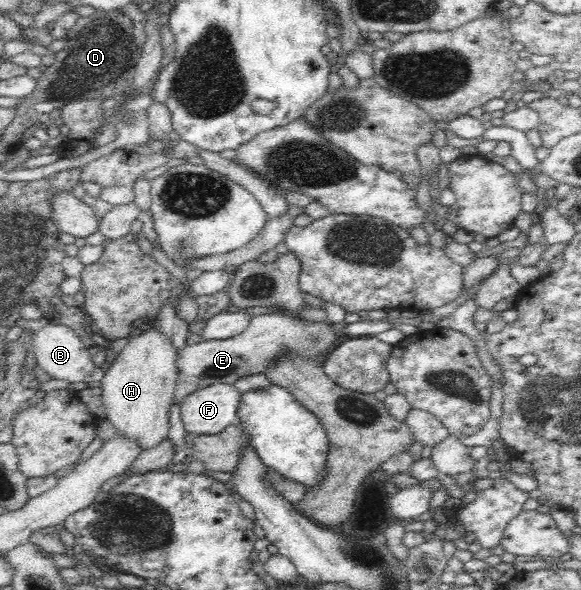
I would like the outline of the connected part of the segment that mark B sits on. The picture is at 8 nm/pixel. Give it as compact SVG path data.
M49 322L33 334L29 347L36 357L37 365L50 375L50 379L66 380L71 383L98 382L98 388L101 388L102 380L106 376L105 368L98 369L91 362L85 343L71 327Z

